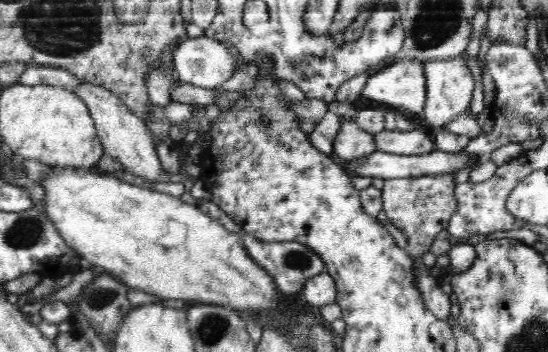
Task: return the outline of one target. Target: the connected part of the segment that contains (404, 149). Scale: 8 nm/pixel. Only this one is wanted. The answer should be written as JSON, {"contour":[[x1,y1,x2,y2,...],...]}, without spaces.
{"contour":[[427,128,412,131,386,131,374,134,377,150,390,154,423,155,435,150,432,132]]}

